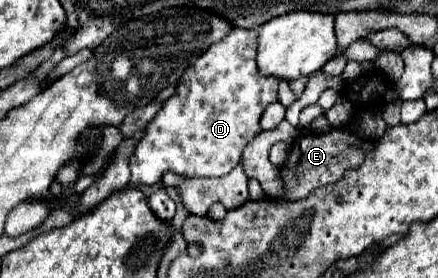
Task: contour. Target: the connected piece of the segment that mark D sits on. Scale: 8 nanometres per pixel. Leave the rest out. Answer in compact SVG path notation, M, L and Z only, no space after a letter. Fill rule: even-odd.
M232 29L188 67L176 95L148 123L146 135L130 157L132 183L156 185L164 171L188 177L224 177L240 163L244 147L262 131L262 111L278 101L278 79L260 77L256 71L256 47L256 29Z

